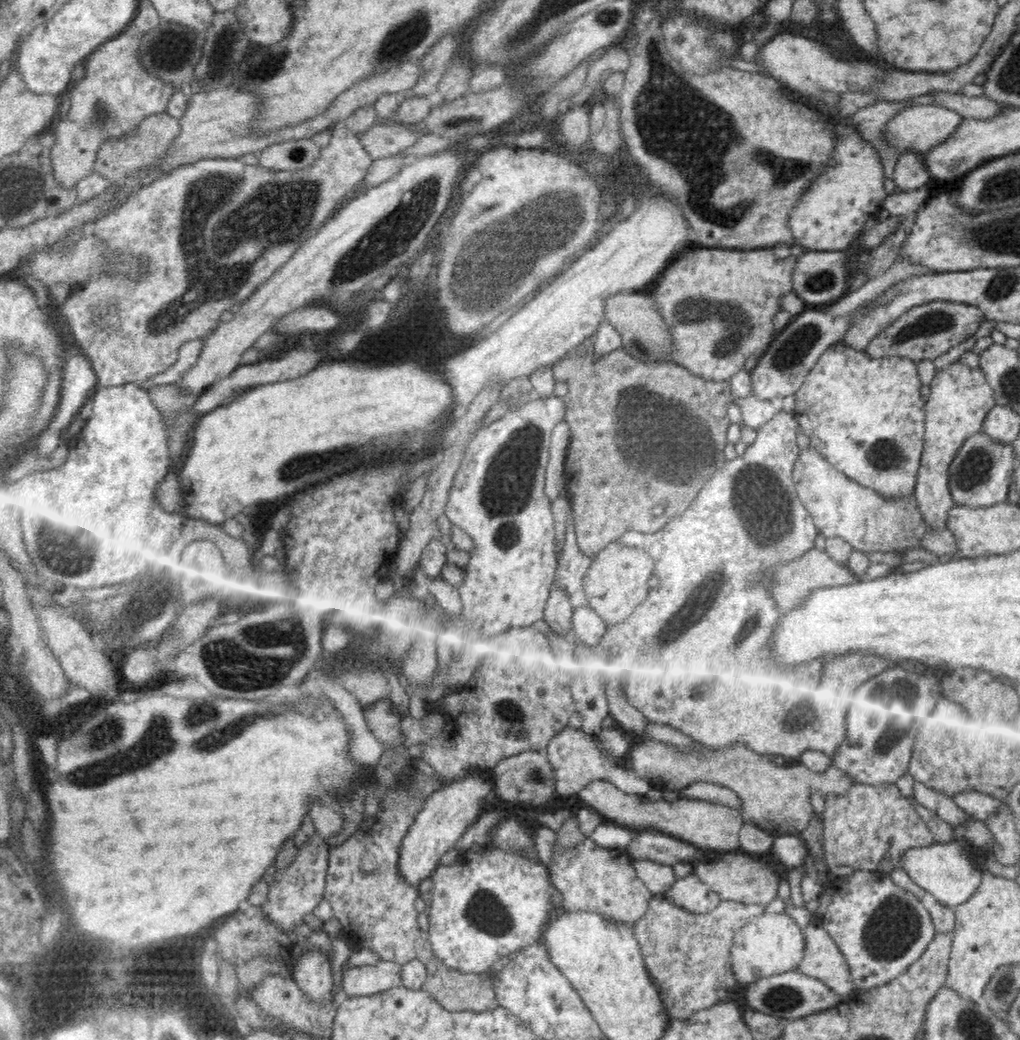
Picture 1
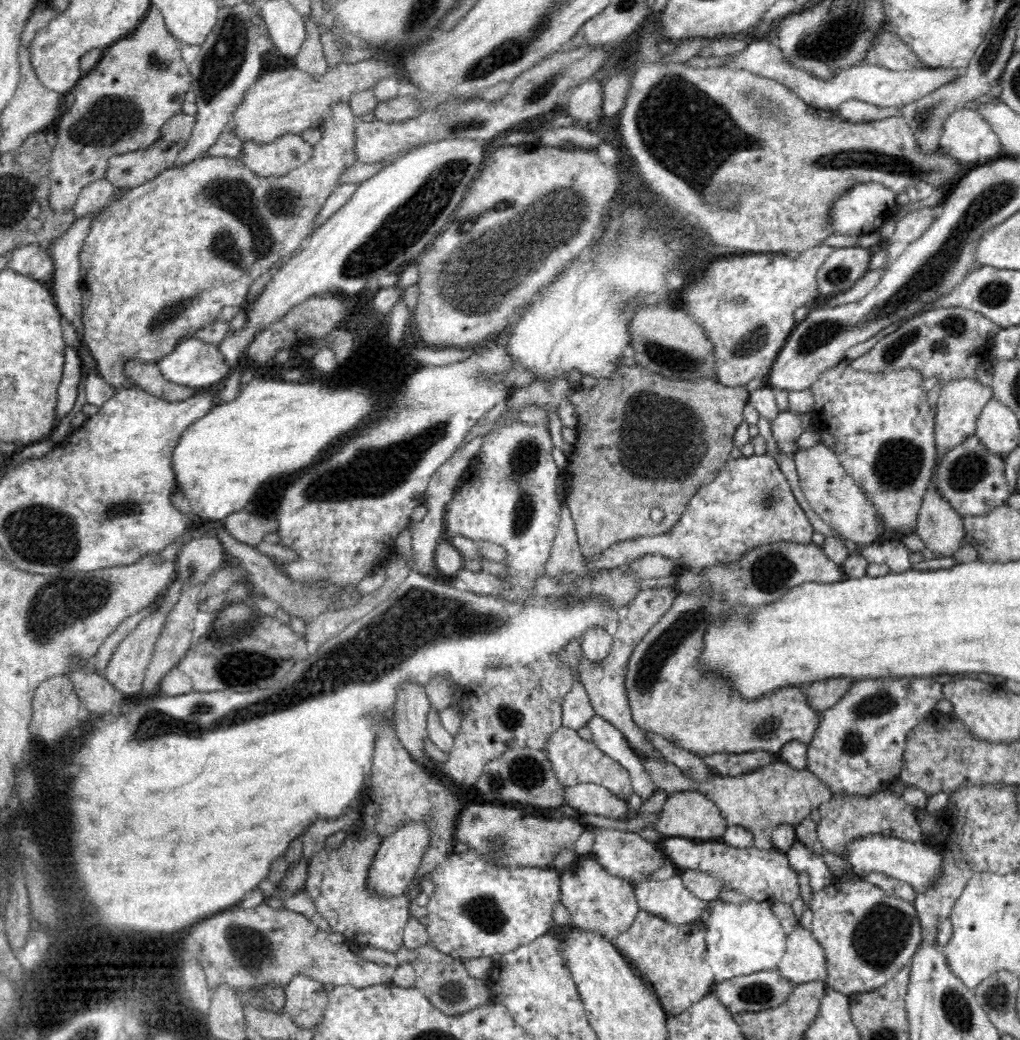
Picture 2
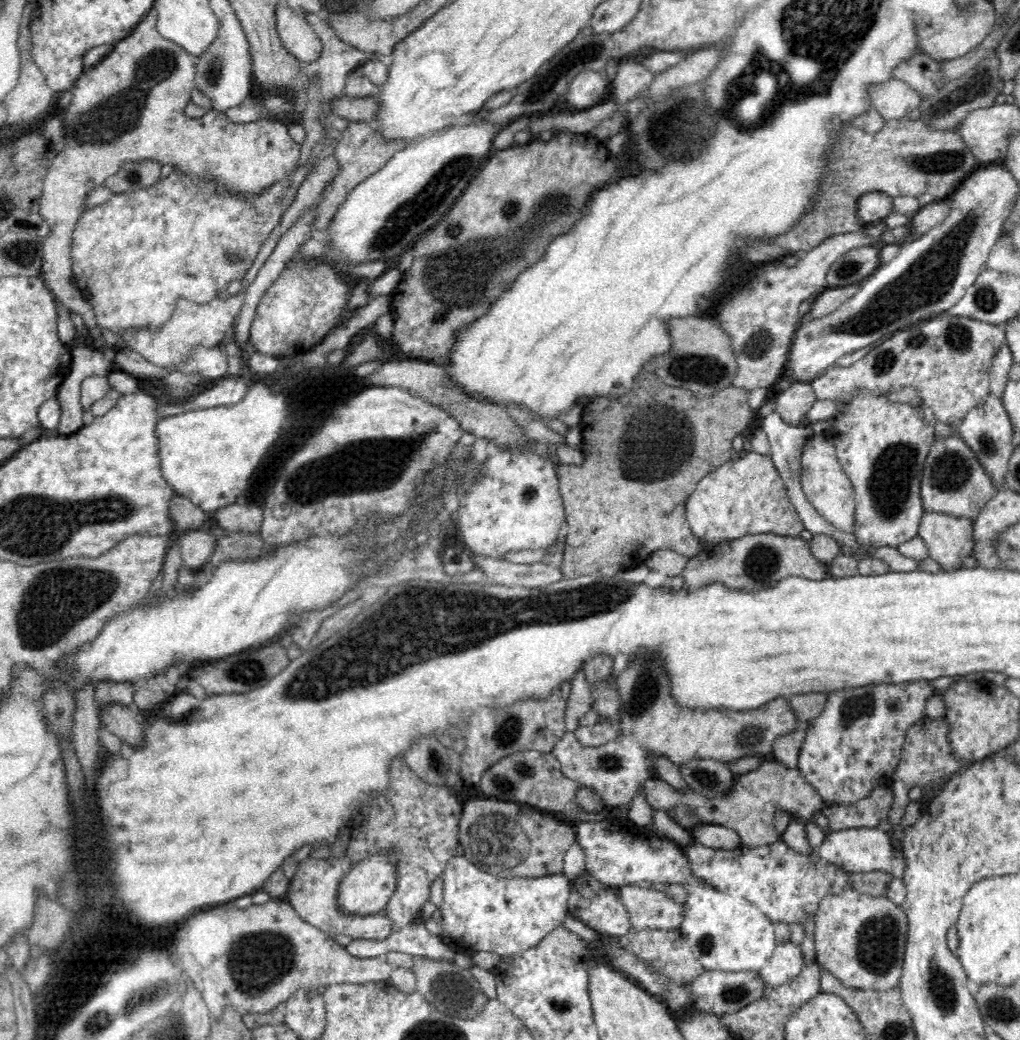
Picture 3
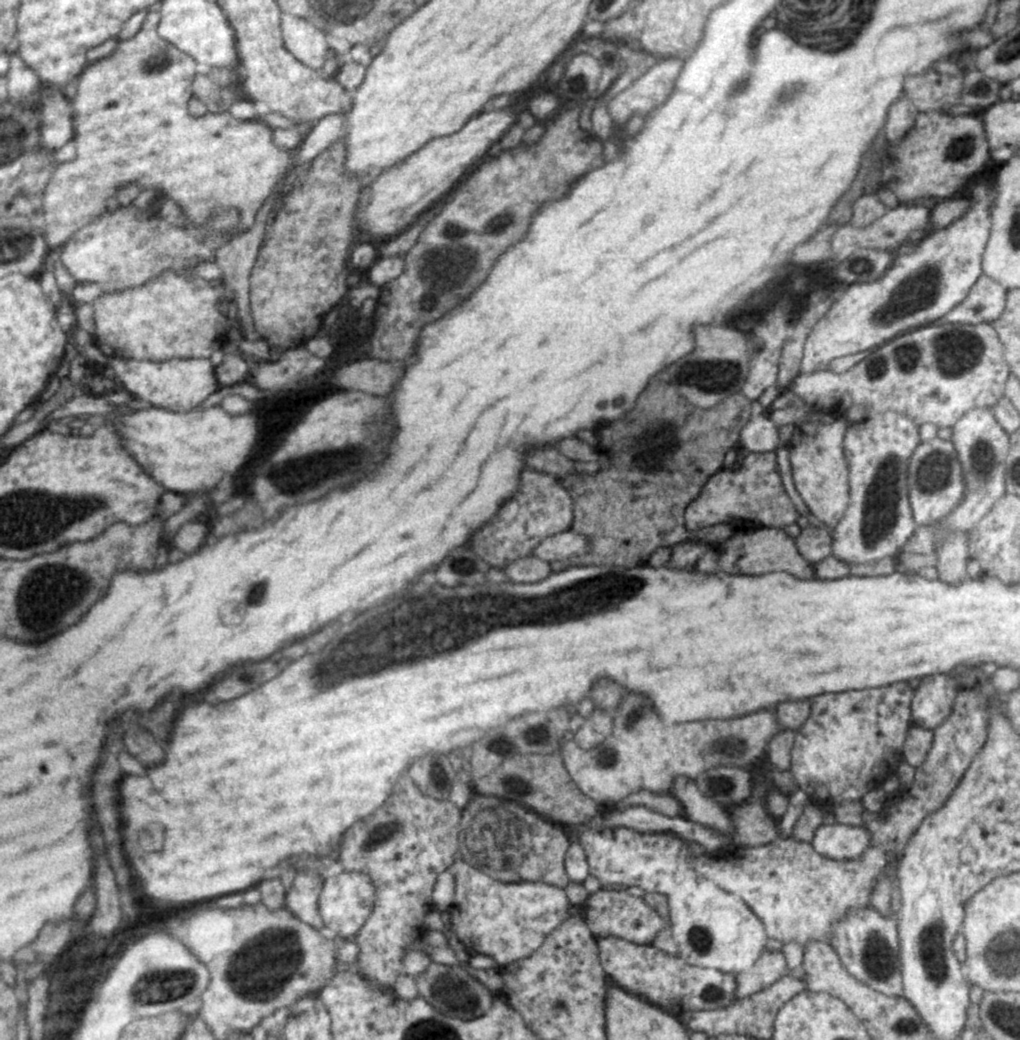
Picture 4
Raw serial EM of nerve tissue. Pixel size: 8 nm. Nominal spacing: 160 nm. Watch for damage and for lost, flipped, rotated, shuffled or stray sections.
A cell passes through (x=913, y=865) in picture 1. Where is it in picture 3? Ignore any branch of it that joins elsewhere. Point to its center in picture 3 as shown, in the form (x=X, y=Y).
(x=855, y=850)

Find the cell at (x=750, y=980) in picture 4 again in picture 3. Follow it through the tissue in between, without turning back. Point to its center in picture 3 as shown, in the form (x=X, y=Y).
(x=786, y=965)

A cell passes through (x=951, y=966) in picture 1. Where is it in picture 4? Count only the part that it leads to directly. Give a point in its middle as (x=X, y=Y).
(x=1012, y=927)

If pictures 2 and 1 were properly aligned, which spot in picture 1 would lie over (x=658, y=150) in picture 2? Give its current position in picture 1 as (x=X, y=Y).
(x=651, y=148)

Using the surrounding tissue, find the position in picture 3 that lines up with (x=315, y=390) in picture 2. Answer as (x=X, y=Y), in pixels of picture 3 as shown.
(x=315, y=390)

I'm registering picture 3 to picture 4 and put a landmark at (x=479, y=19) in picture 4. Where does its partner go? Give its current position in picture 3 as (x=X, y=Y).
(x=479, y=19)

